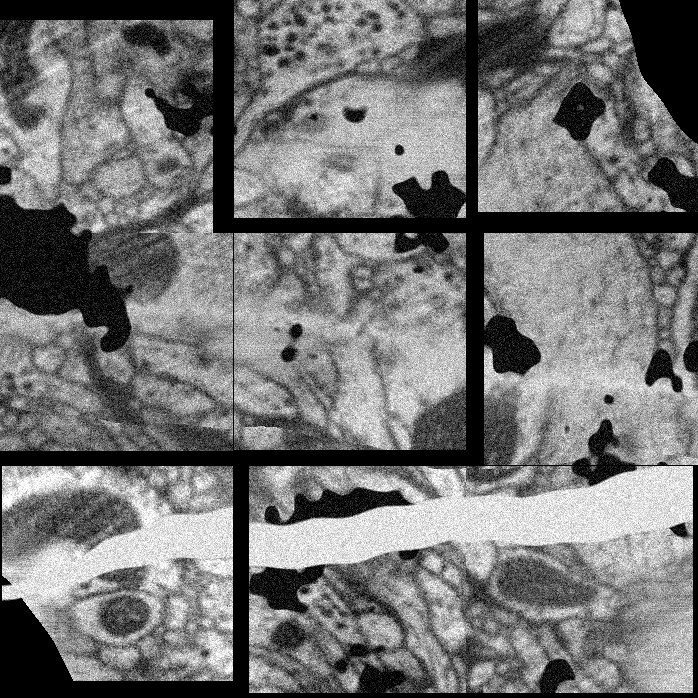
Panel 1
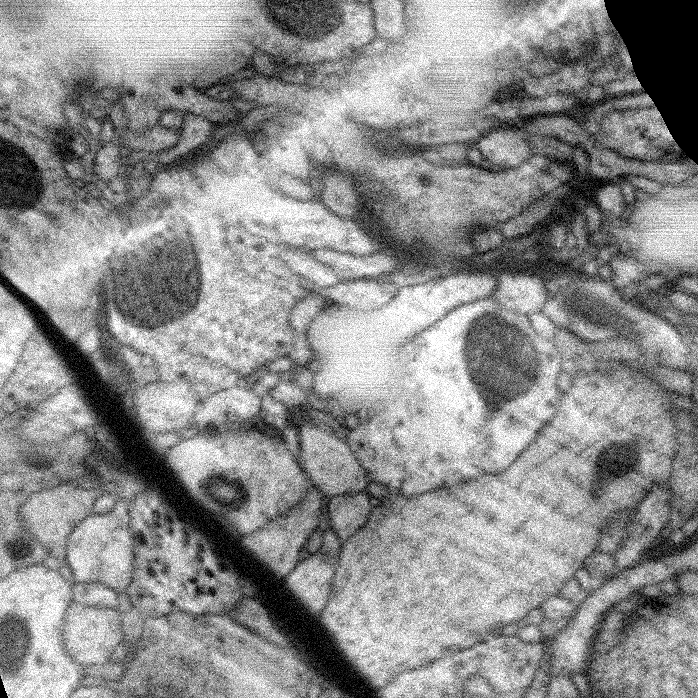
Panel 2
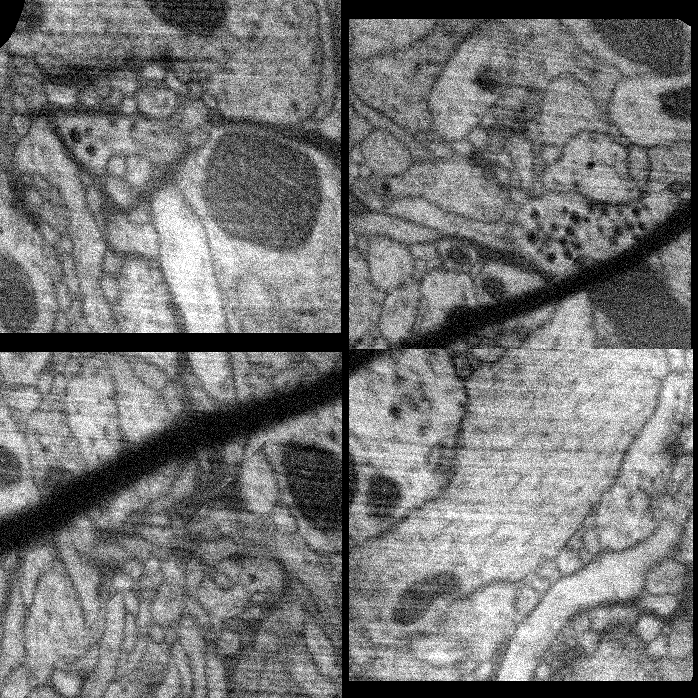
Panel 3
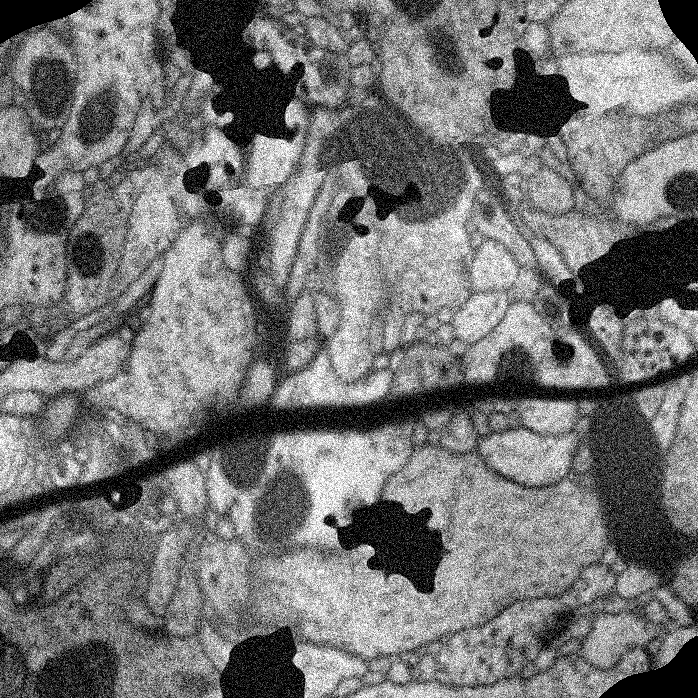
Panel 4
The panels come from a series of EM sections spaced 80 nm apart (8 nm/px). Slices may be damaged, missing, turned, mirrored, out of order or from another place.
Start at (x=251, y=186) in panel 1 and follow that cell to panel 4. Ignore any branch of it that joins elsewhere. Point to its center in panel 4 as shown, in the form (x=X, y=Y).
(x=493, y=266)

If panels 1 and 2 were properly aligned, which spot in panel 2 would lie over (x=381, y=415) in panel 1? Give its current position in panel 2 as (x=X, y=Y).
(x=440, y=312)

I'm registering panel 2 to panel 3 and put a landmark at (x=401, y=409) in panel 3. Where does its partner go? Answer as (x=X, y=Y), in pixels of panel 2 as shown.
(x=431, y=433)

